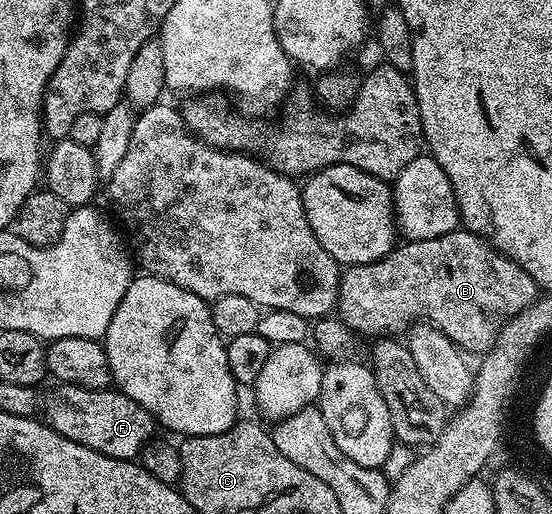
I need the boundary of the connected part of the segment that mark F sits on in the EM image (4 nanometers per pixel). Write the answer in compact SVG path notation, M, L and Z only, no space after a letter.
M63 383L55 387L57 389L43 402L43 420L54 431L58 431L58 435L74 439L74 443L82 443L114 459L130 461L145 452L146 446L153 440L152 432L157 432L158 426L154 418L141 405L134 403L134 399L115 387L87 389Z

